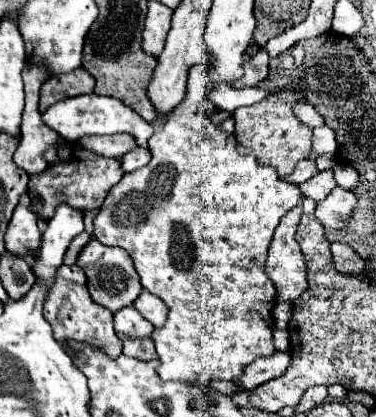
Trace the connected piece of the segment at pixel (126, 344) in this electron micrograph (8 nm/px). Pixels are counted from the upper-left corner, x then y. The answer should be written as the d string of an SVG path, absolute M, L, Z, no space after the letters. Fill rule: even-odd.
M117 333L117 337L121 337L123 355L135 357L135 359L143 359L143 343L153 343L151 339L131 339L131 337L123 337L123 333Z

